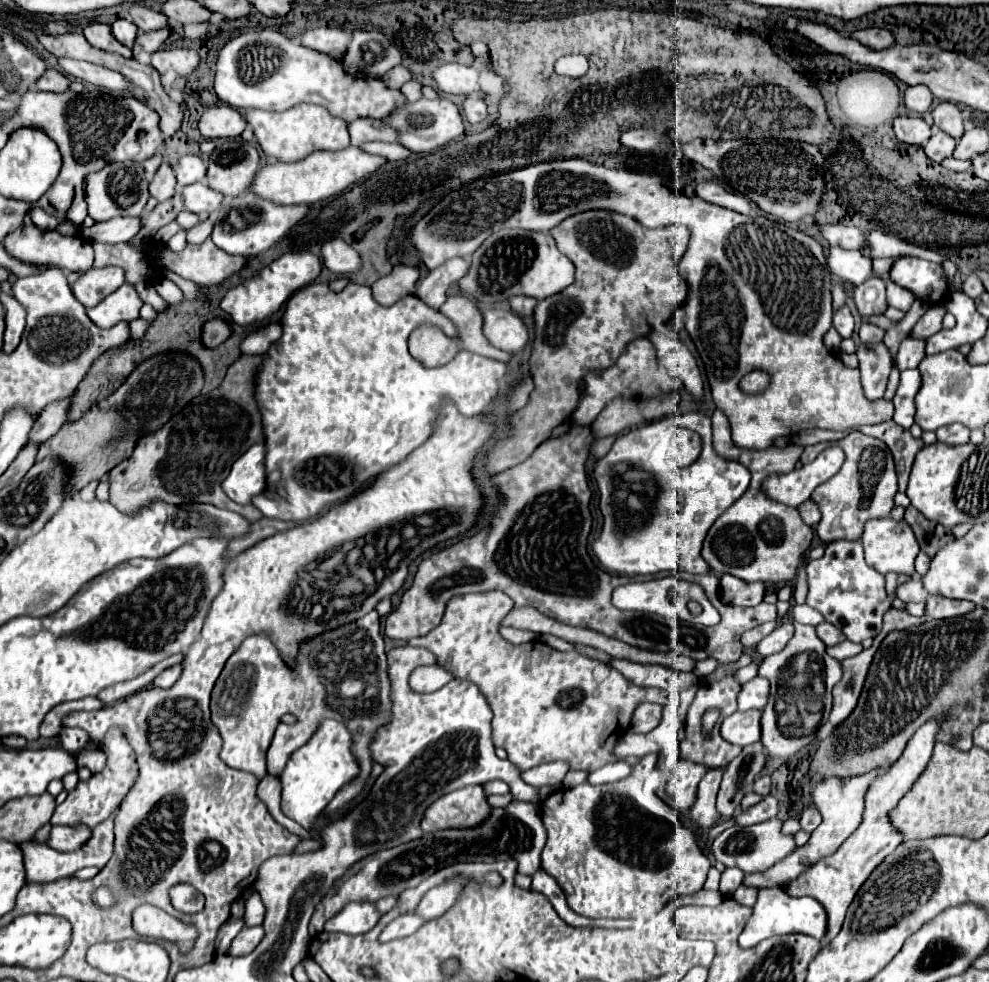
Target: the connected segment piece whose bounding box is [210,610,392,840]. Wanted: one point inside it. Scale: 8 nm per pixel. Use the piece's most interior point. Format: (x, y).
(341, 675)

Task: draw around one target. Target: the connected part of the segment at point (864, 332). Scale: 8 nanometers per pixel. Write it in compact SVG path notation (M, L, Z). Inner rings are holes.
M862 324L860 330L858 330L858 336L862 342L882 342L884 338L884 330L878 328L878 326L872 326L872 324Z

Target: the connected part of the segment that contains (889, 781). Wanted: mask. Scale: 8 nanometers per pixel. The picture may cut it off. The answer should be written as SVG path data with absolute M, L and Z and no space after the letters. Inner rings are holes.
M936 716L934 720L920 726L916 730L916 734L912 736L912 740L908 742L906 750L902 752L902 756L888 770L880 772L874 778L874 782L868 786L866 796L864 796L864 816L862 816L858 830L854 830L854 834L850 838L846 838L846 842L842 842L840 848L832 856L822 858L810 870L806 870L804 874L800 874L798 878L790 880L784 886L786 894L812 896L814 900L818 900L824 906L826 916L828 916L828 926L826 926L824 938L820 940L822 946L830 944L832 938L840 932L840 926L844 922L844 914L846 914L850 902L854 900L856 892L866 882L866 878L872 874L872 870L888 854L892 854L892 850L902 842L902 836L898 836L898 830L894 830L894 826L890 826L888 812L898 804L902 794L906 794L910 790L910 786L916 782L918 774L922 774L922 770L926 768L926 762L930 760L930 754L934 748L934 736L938 732L938 726L942 724L942 718L944 716Z

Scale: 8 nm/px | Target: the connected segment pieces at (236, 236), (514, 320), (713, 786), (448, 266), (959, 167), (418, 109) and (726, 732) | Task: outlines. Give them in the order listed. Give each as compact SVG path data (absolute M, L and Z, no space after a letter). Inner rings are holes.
M246 192L246 194L240 194L236 198L224 200L224 204L220 208L220 220L214 224L212 240L216 246L226 250L228 254L258 256L260 252L266 252L268 248L278 244L286 236L286 232L294 224L298 224L308 212L310 212L308 204L284 206L284 204L268 202L268 200L264 200L252 192Z
M500 308L484 310L482 314L484 314L484 336L492 346L510 354L516 354L526 346L528 330L516 314Z
M712 768L706 772L706 776L702 778L702 782L698 786L696 802L690 808L690 818L702 828L710 828L718 822L716 794L718 794L718 788L722 782L722 772L724 772L724 768Z
M454 258L454 260L440 264L432 272L428 272L428 276L424 280L420 280L416 284L416 296L420 300L424 300L428 306L438 310L446 300L448 286L456 284L466 274L468 266L470 266L470 262L464 258Z
M946 158L940 162L946 170L952 170L952 172L964 172L970 168L970 160L956 160L956 158Z
M422 98L414 104L408 102L406 106L400 106L388 118L388 122L390 122L390 126L394 126L394 130L398 130L400 144L404 144L414 154L434 152L434 150L442 148L444 144L448 144L450 140L456 140L458 136L464 134L464 120L462 120L460 108L446 98L436 98L436 100Z
M760 710L734 712L720 724L720 734L726 742L736 746L748 746L760 740Z

